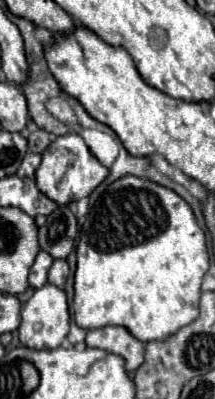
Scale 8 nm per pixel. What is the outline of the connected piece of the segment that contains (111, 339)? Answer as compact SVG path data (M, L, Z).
M104 326L88 330L86 346L102 348L106 352L122 356L126 360L126 372L136 370L144 362L144 344L122 326Z

